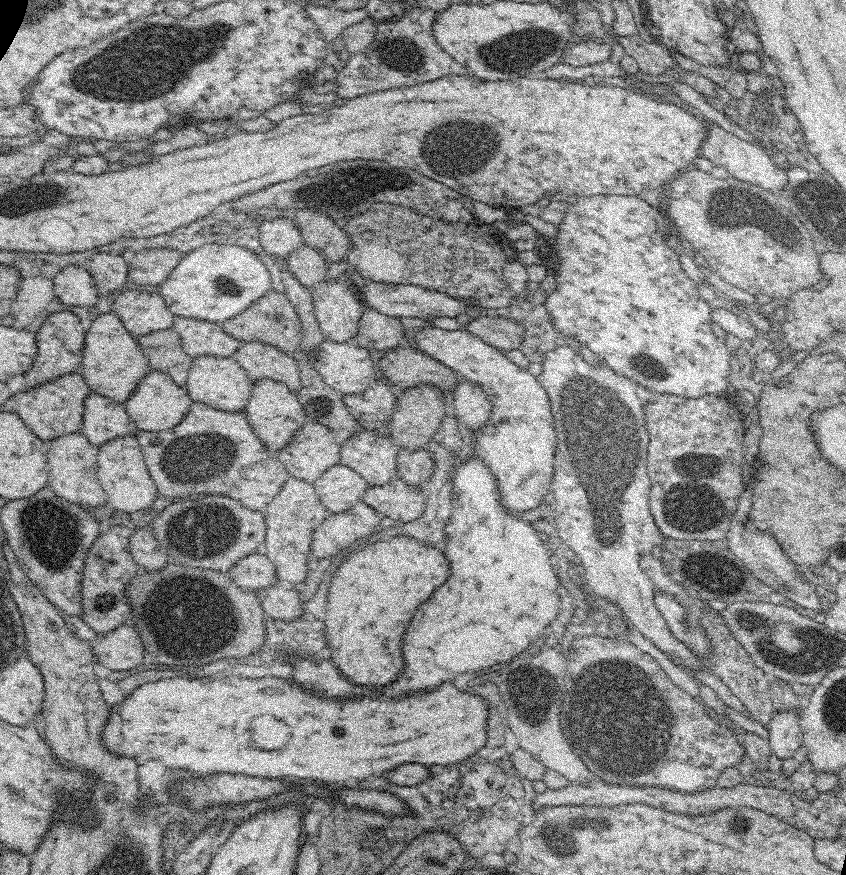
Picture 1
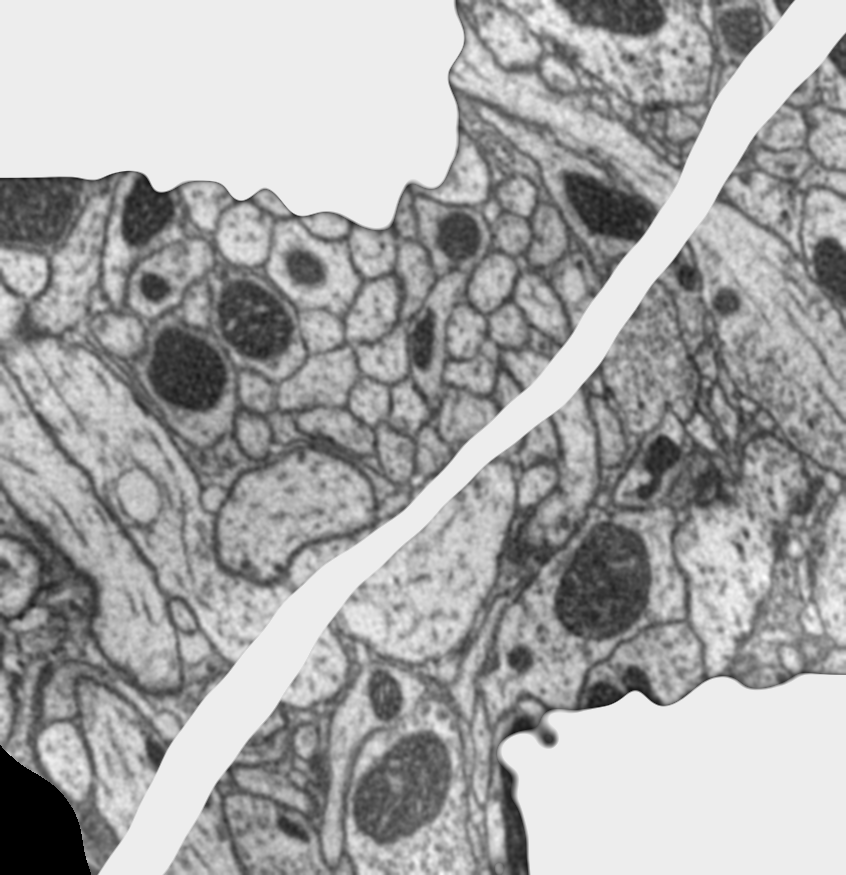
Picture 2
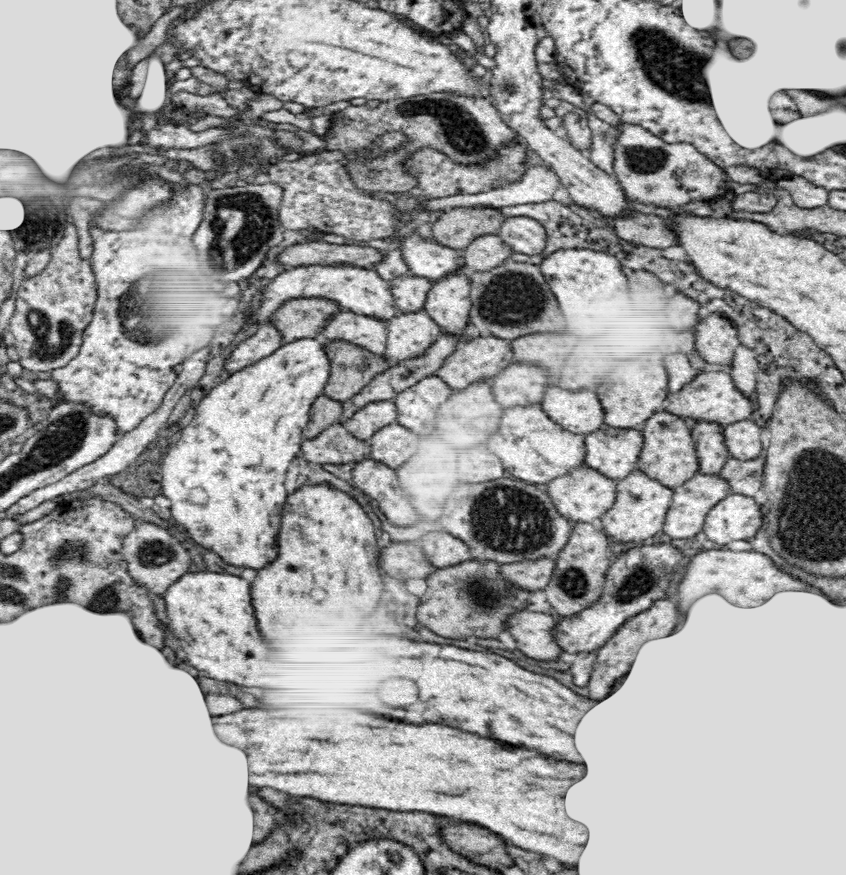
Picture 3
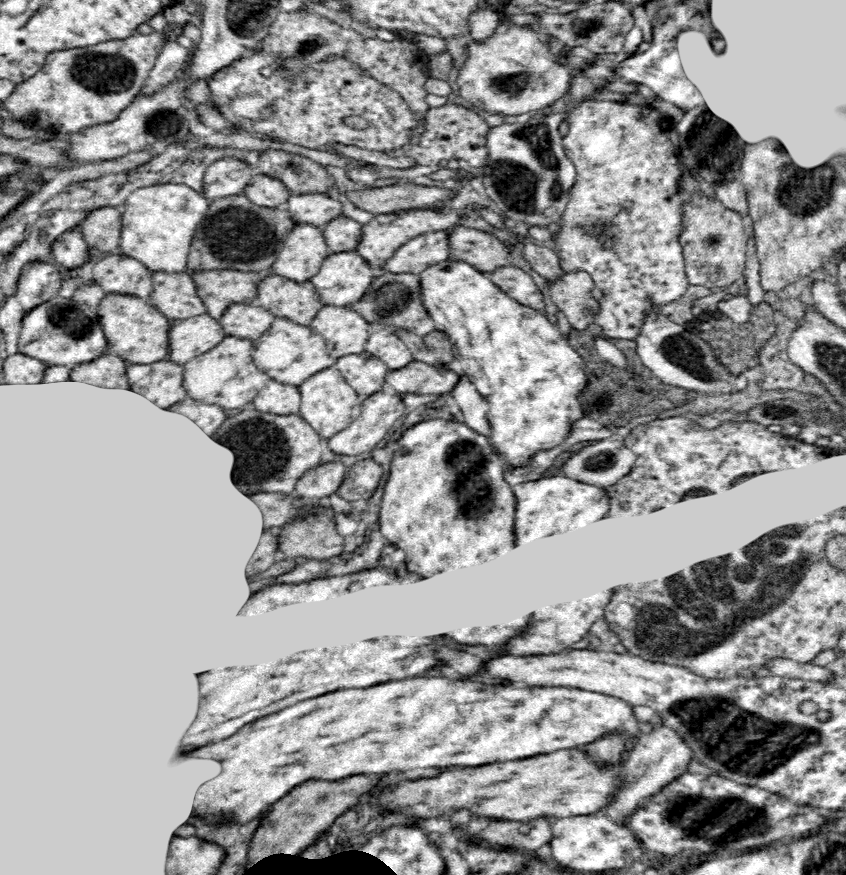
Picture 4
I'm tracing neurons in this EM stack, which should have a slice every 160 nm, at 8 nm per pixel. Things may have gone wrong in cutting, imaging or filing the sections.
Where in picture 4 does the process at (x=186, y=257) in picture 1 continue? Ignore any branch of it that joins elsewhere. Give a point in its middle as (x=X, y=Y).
(x=157, y=224)

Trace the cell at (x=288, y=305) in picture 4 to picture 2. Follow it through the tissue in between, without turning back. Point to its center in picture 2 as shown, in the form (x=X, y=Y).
(x=413, y=267)

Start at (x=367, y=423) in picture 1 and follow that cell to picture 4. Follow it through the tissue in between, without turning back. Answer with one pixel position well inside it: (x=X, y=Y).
(x=414, y=257)

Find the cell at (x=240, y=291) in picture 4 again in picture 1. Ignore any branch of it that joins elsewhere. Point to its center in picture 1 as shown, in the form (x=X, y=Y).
(x=200, y=338)

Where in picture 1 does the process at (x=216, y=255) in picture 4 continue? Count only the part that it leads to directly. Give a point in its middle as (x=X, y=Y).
(x=273, y=320)

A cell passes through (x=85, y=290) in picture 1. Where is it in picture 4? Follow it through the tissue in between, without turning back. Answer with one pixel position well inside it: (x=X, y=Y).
(x=38, y=282)

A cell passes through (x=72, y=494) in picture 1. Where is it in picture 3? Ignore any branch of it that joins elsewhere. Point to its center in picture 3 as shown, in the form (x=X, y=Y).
(x=641, y=505)

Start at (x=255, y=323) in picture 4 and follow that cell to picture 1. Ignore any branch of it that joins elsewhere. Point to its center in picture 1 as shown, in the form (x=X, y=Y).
(x=217, y=382)

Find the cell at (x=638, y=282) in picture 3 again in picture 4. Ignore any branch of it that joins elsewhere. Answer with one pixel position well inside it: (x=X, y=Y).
(x=103, y=228)

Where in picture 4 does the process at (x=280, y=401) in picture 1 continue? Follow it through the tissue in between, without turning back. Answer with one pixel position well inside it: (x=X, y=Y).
(x=290, y=353)

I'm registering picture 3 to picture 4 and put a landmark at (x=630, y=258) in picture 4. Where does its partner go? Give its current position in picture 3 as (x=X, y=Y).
(x=126, y=332)

